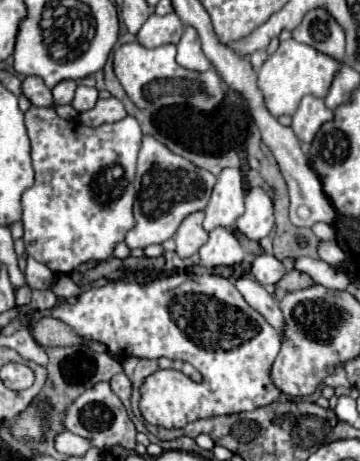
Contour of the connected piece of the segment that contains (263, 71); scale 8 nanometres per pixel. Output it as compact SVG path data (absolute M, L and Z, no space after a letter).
M290 38L286 42L280 42L280 48L258 70L258 88L262 90L266 108L270 110L272 116L276 118L282 114L292 116L306 94L312 94L316 98L324 98L328 94L328 88L338 68L340 64L334 58Z

